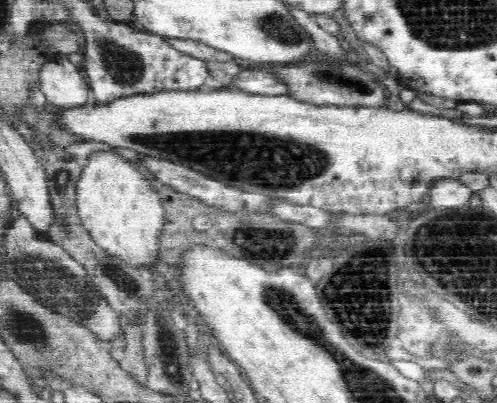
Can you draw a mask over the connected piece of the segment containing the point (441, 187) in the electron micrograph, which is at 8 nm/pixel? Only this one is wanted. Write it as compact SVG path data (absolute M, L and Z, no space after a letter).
M439 179L429 194L432 206L445 209L468 205L474 192L460 179Z

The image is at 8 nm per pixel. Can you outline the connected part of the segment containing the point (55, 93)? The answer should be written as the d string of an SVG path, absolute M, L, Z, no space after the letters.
M66 56L56 63L49 63L40 72L40 89L46 102L58 108L80 108L88 104L90 87L80 75L80 69Z

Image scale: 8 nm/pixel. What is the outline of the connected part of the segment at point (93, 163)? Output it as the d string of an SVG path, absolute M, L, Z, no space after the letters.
M106 150L90 154L88 162L83 166L78 182L76 182L76 206L83 227L88 230L92 240L99 244L110 256L121 262L134 262L136 266L150 268L158 260L158 238L164 224L165 210L160 196L150 185L141 168L124 159L124 157Z

